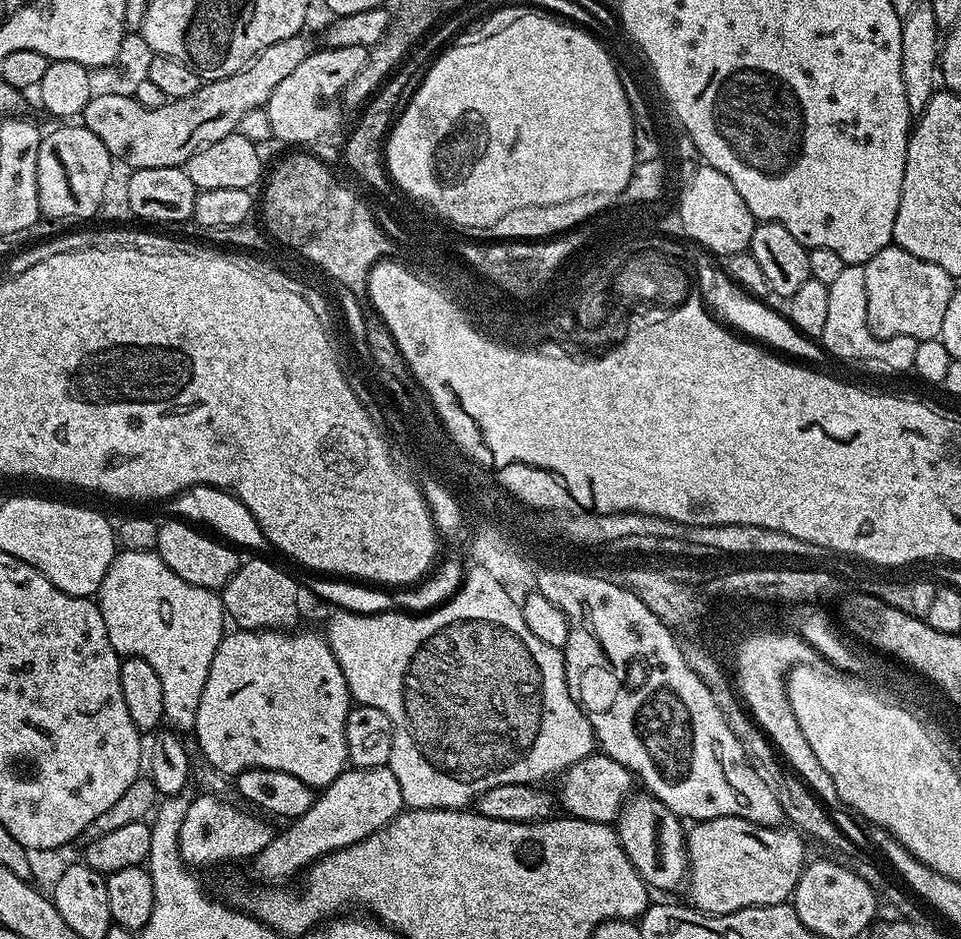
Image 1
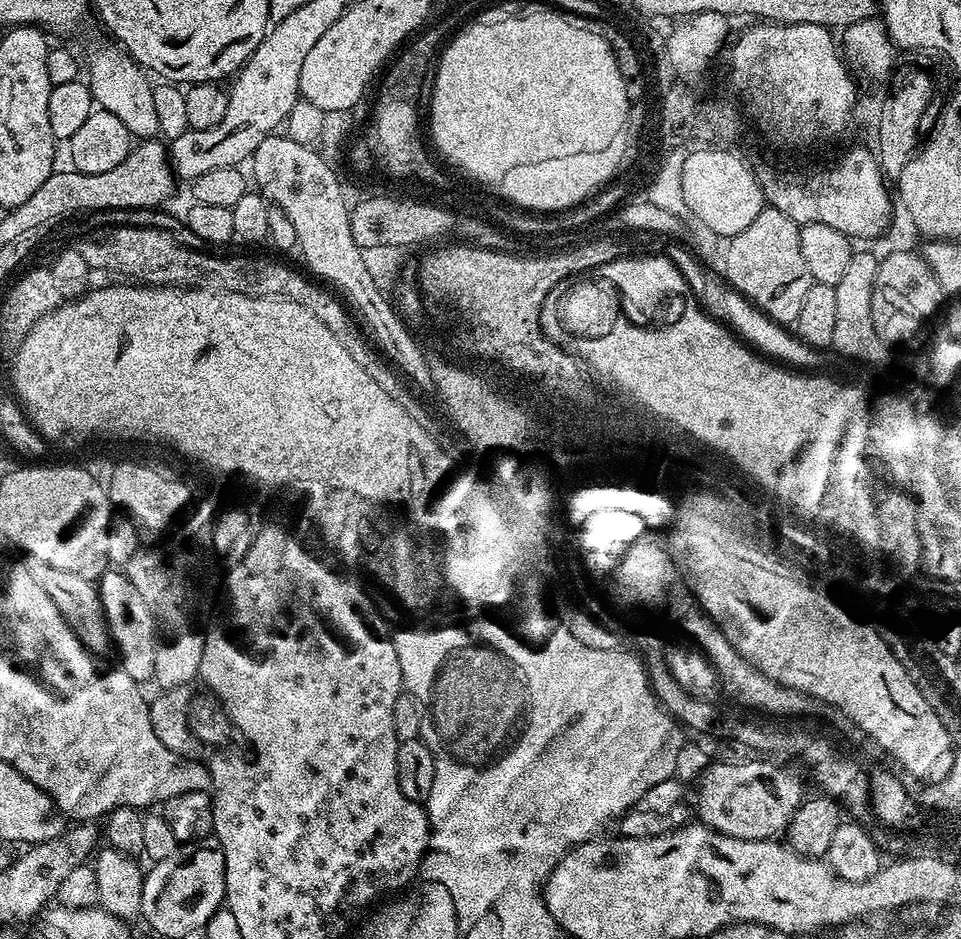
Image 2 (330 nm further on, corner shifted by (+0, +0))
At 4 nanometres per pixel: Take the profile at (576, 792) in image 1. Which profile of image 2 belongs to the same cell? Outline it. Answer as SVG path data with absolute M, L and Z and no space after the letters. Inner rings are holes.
M749 758L741 765L709 763L709 768L700 776L700 785L694 788L694 812L699 823L716 832L739 840L771 840L779 837L787 829L806 799L804 784L796 772L783 764L773 764L765 758Z

